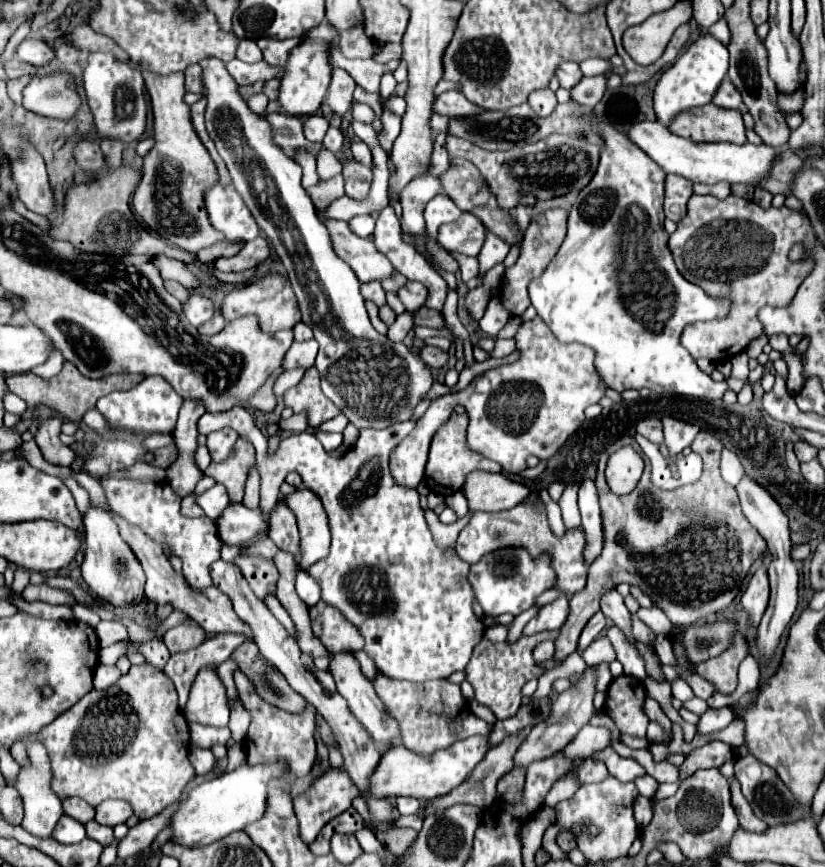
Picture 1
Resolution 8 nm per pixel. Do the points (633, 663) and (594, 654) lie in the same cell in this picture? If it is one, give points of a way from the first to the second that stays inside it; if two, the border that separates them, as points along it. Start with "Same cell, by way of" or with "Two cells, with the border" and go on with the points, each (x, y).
Two cells, with the border (605, 633), (609, 640), (611, 641), (613, 647), (615, 648), (617, 660)

